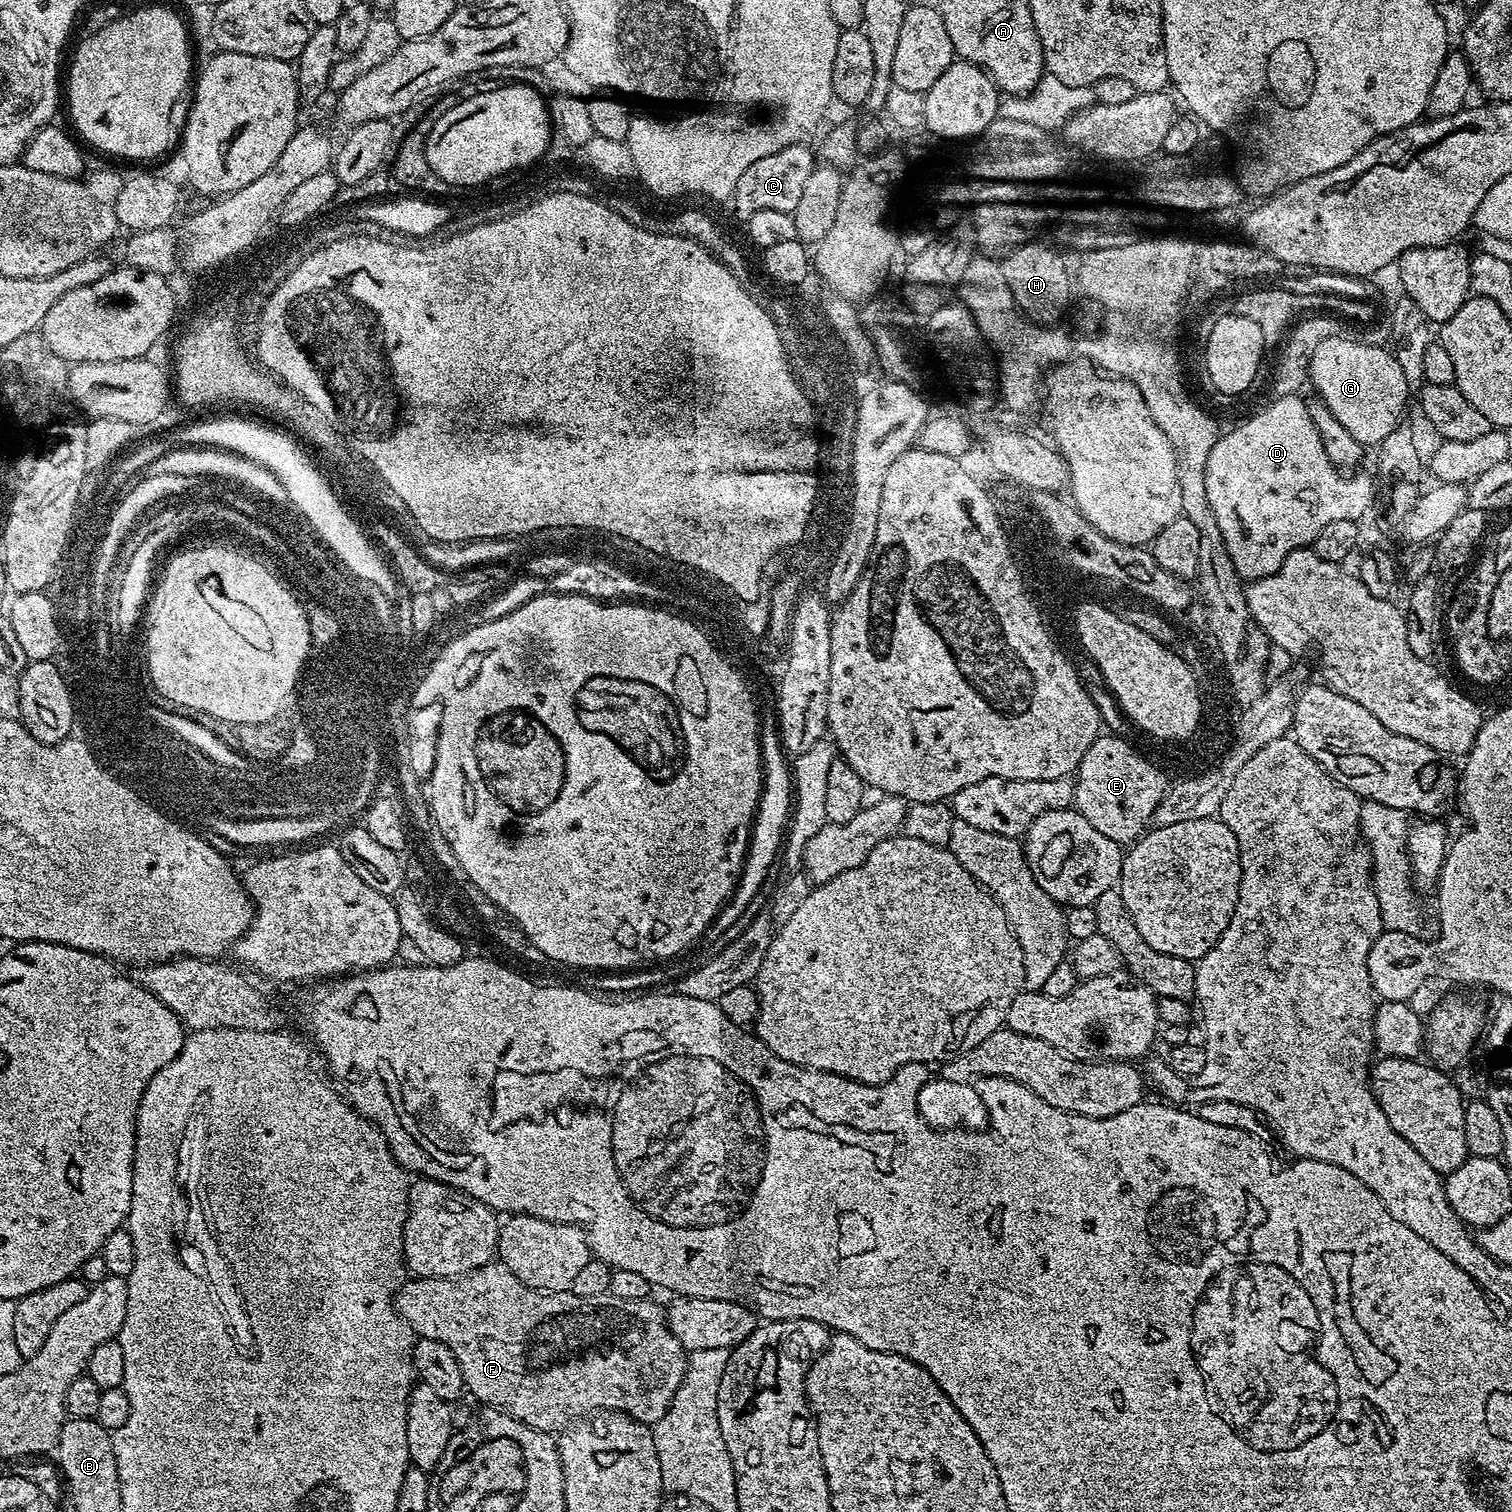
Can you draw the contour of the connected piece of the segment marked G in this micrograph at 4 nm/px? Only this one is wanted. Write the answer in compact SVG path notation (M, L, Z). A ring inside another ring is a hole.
M1331 336L1314 350L1314 358L1310 362L1310 384L1316 387L1315 395L1324 401L1324 405L1358 438L1358 442L1365 446L1379 446L1401 423L1404 412L1404 403L1410 399L1406 378L1399 368L1395 355L1387 347L1375 348L1369 344L1360 344L1356 339L1347 336Z

